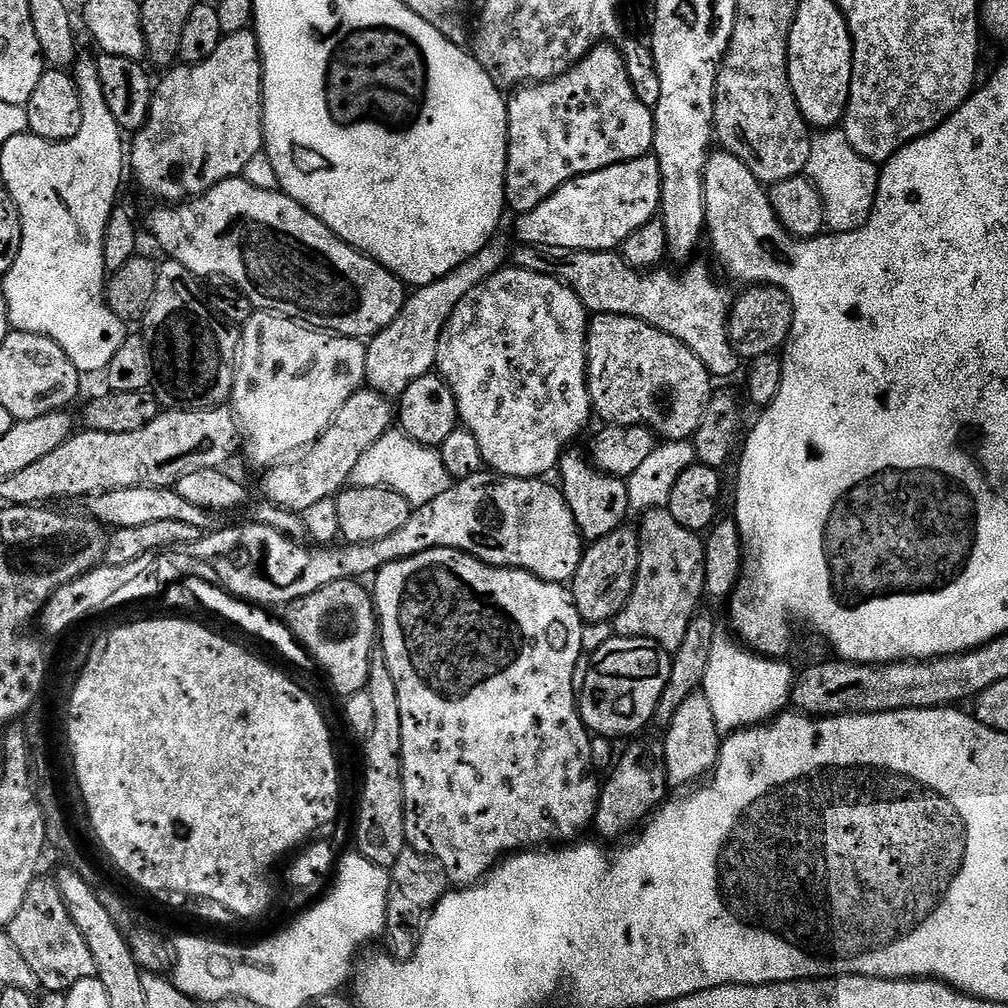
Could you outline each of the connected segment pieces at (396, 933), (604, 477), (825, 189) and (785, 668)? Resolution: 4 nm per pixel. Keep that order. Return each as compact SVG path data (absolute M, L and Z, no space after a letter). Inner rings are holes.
M412 847L404 849L398 862L390 870L392 889L388 891L388 926L386 941L390 947L391 955L397 960L409 960L418 950L424 937L426 926L432 917L432 911L438 902L450 890L450 881L442 862L433 856L423 856L414 851Z
M565 451L560 458L558 473L564 479L562 491L570 510L576 518L585 541L600 540L606 534L618 530L630 513L627 483L619 476L609 476L601 471L591 459L580 452Z
M824 130L813 135L806 176L824 198L826 224L833 233L857 232L868 222L876 209L880 174L881 169L873 161L858 154L842 130Z
M720 635L713 639L702 685L722 734L738 732L741 728L755 728L771 721L787 709L784 707L794 696L794 671L790 665L783 664L783 659L757 654L733 640Z

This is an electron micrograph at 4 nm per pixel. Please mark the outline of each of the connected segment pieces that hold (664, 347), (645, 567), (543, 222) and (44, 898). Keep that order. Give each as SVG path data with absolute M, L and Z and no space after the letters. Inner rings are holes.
M596 314L591 317L588 325L588 394L592 398L595 415L597 417L600 415L604 419L603 423L605 425L625 428L626 426L643 424L645 428L651 428L653 432L663 437L665 441L688 440L695 437L698 426L704 417L704 412L708 409L708 401L714 395L712 383L714 383L714 380L708 371L708 367L681 340L675 340L670 334L666 334L646 322L635 320L629 316L602 316Z
M654 508L650 512L643 513L642 520L644 520L644 526L639 527L639 533L641 535L640 545L640 565L638 566L638 574L636 575L636 585L634 590L630 594L630 598L626 602L626 606L621 612L616 615L614 621L614 630L616 636L639 636L641 640L652 640L656 644L660 644L664 647L669 654L675 654L676 651L684 645L684 639L686 634L690 630L690 622L696 619L698 615L698 609L696 607L700 604L700 599L705 599L706 593L704 590L704 545L705 541L701 539L697 533L686 530L686 526L682 526L682 522L678 522L678 518L674 518L674 514L670 514L667 508Z
M655 155L639 156L637 160L627 160L562 185L550 198L542 201L534 210L517 215L516 236L524 246L545 248L569 248L587 252L611 252L619 249L625 240L640 228L657 219L664 199L664 176L660 172L660 162Z
M38 878L30 886L22 910L18 910L6 931L18 950L22 950L26 962L30 962L32 969L40 975L43 987L49 993L63 993L73 984L96 976L94 954L90 954L86 938L78 930L78 926L74 926L68 908L64 905L59 883L55 879Z

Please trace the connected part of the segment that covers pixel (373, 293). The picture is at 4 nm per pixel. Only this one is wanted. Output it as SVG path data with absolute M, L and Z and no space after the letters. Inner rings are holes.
M237 178L222 182L207 192L205 196L169 208L172 208L169 212L156 212L152 216L152 236L160 243L161 250L165 252L163 255L178 261L182 266L186 266L186 270L190 270L198 278L220 276L216 278L223 278L227 283L235 284L245 296L254 301L257 309L275 312L281 316L291 316L293 320L299 320L314 328L335 332L337 336L354 336L357 338L377 336L381 330L390 327L404 309L406 285L403 280L399 280L383 264L371 260L363 252L352 248L342 237L334 235L313 212L309 212L307 208L302 207L298 201L290 198L282 191L258 190L258 186L254 186L249 180Z

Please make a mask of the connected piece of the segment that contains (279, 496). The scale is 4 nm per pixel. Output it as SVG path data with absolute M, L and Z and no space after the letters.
M361 390L355 392L346 402L346 406L338 415L324 435L311 445L312 456L301 455L301 460L293 459L292 465L279 465L271 469L270 476L264 480L264 492L277 508L289 512L303 514L314 502L335 497L351 481L354 466L358 466L358 458L374 442L394 428L394 404L388 396L377 390Z

